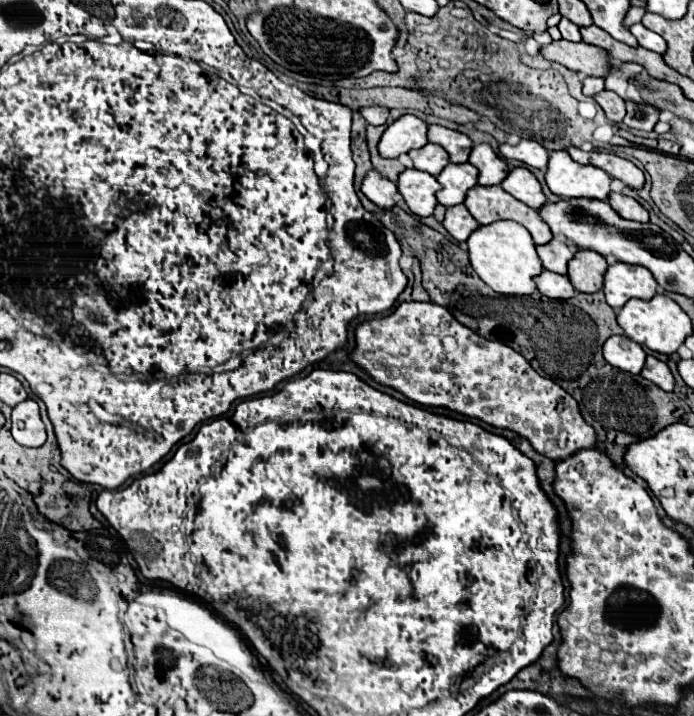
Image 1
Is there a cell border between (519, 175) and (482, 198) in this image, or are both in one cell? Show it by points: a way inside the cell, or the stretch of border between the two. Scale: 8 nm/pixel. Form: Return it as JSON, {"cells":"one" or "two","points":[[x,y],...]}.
{"cells":"two","points":[[500,184],[506,190],[506,193],[519,199],[528,207],[537,210]]}

